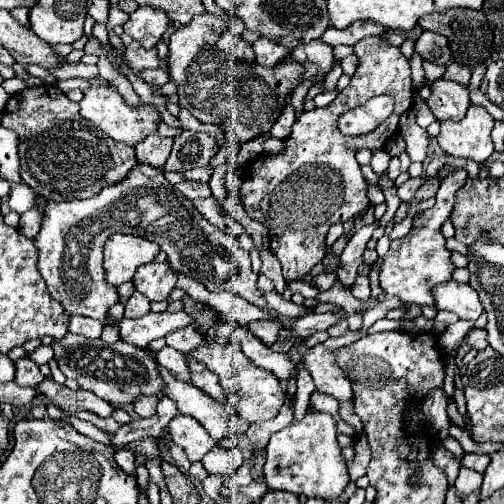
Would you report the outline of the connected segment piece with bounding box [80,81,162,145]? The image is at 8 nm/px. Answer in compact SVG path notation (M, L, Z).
M108 81L104 85L84 89L84 99L80 101L80 115L92 121L96 127L100 127L114 141L120 141L126 145L138 145L150 133L156 133L156 127L162 121L158 109L152 103L138 103L138 107L130 107L124 101L124 97L118 93L118 89Z

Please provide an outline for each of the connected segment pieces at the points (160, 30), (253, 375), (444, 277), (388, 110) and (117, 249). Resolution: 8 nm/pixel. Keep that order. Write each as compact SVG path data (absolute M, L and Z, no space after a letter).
M140 5L124 23L124 33L138 41L142 47L150 49L156 47L170 25L172 21L168 19L168 15L164 15L164 11L156 11L150 5Z
M206 339L206 343L202 343L202 347L196 347L192 351L192 357L200 363L204 363L210 371L214 371L220 379L220 383L224 385L224 389L230 395L236 395L240 399L238 405L238 415L248 421L248 423L256 423L256 421L264 421L264 419L272 419L278 415L278 411L284 405L284 391L280 387L280 381L276 379L276 375L272 375L270 371L264 371L260 367L256 367L242 351L242 347L236 341L228 341L228 343L218 343L214 339Z
M458 169L454 175L446 177L436 193L436 205L414 219L412 229L406 237L390 243L390 249L384 257L384 265L380 271L380 287L388 297L398 297L404 305L434 307L432 289L438 283L450 281L452 269L454 269L454 265L450 263L450 251L446 249L446 239L444 239L440 227L450 217L454 199L456 199L456 191L466 183L466 179L468 179L468 173L462 169Z
M378 95L366 105L344 113L338 123L344 135L362 135L376 129L386 117L392 115L394 101L388 95Z
M122 233L110 235L104 243L106 283L118 287L124 281L130 281L140 265L154 261L158 251L160 251L158 243L148 241L144 237Z

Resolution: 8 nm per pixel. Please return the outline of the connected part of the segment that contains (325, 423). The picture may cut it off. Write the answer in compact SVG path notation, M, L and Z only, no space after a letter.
M310 411L300 423L288 425L282 431L274 433L266 447L264 475L270 489L284 489L296 493L300 497L300 503L310 497L318 497L322 501L336 501L350 483L350 477L346 463L340 455L332 415Z

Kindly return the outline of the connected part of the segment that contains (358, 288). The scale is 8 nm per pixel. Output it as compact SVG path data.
M356 277L354 285L352 285L352 295L354 297L360 297L360 299L370 299L370 287L368 287L368 281L362 281L366 277Z

